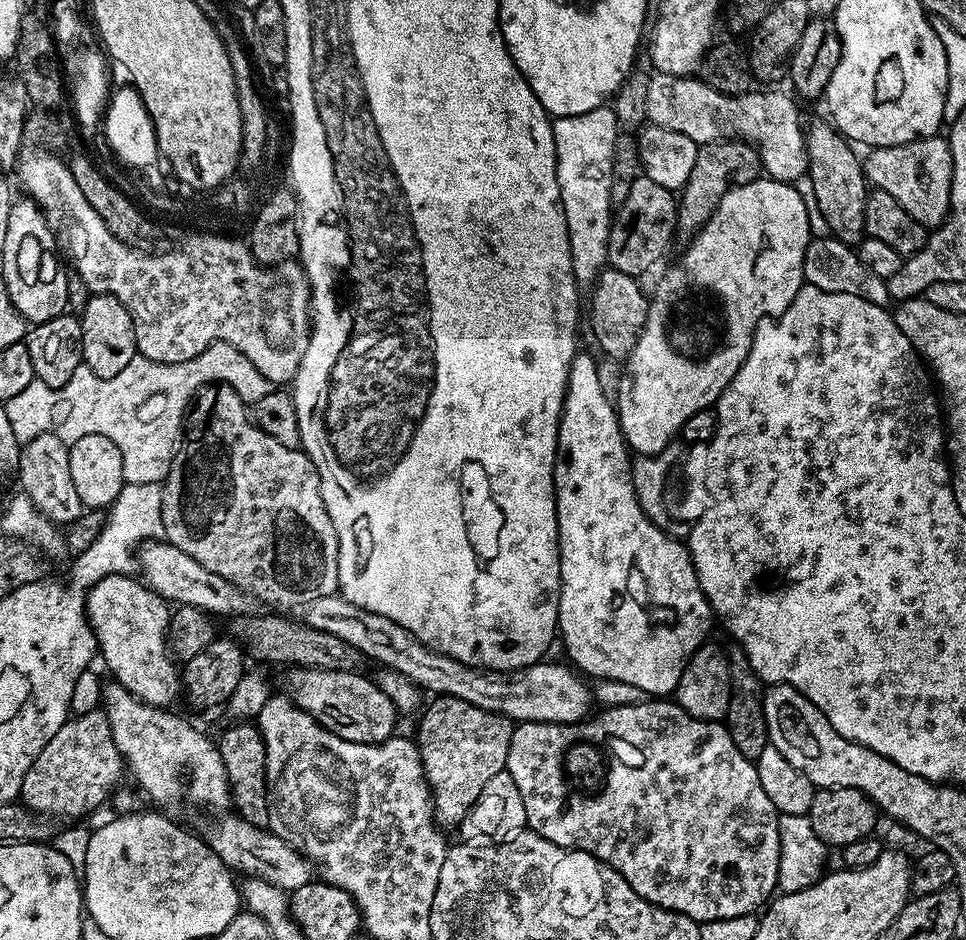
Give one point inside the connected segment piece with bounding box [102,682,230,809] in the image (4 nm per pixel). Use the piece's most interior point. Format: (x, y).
(170, 757)

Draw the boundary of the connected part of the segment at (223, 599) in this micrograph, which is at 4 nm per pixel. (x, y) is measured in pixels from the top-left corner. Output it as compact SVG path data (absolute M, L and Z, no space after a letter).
M148 538L139 545L138 568L144 571L143 583L176 606L189 604L215 617L231 618L249 615L255 609L252 607L257 607L258 604L255 596L234 586L232 582L222 578L222 574L214 574L214 570L206 570L202 562L194 562L190 554L178 550L178 546L169 544L163 538Z

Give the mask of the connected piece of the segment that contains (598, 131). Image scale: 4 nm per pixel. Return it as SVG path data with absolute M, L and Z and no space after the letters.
M611 107L595 108L586 114L558 116L552 121L560 205L570 234L572 269L577 281L595 281L608 264L608 235L614 205L610 202L612 159L618 135L616 114Z

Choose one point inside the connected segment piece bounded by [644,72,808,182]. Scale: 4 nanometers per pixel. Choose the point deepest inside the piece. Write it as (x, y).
(770, 122)

